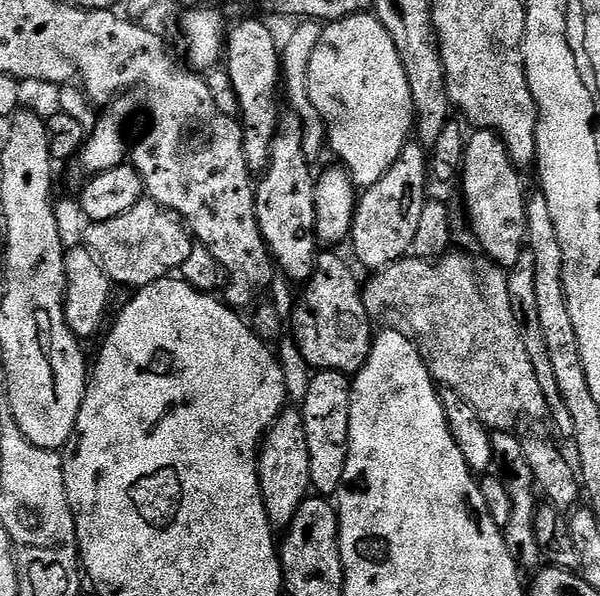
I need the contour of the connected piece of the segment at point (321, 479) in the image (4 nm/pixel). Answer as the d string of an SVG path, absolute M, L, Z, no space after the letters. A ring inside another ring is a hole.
M321 370L311 375L307 395L301 403L305 436L309 440L311 485L320 495L335 496L343 488L345 460L349 456L349 416L353 382L336 370Z

